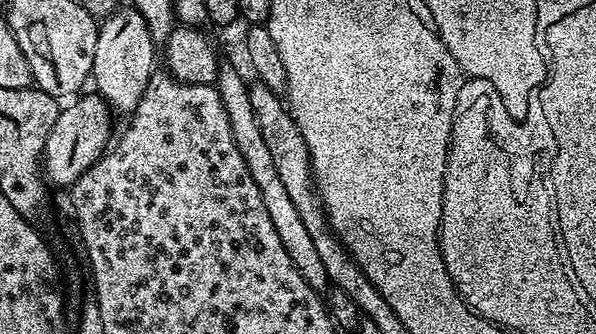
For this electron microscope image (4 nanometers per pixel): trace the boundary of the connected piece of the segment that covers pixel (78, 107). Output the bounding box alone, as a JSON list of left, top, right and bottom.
[42,92,113,187]

